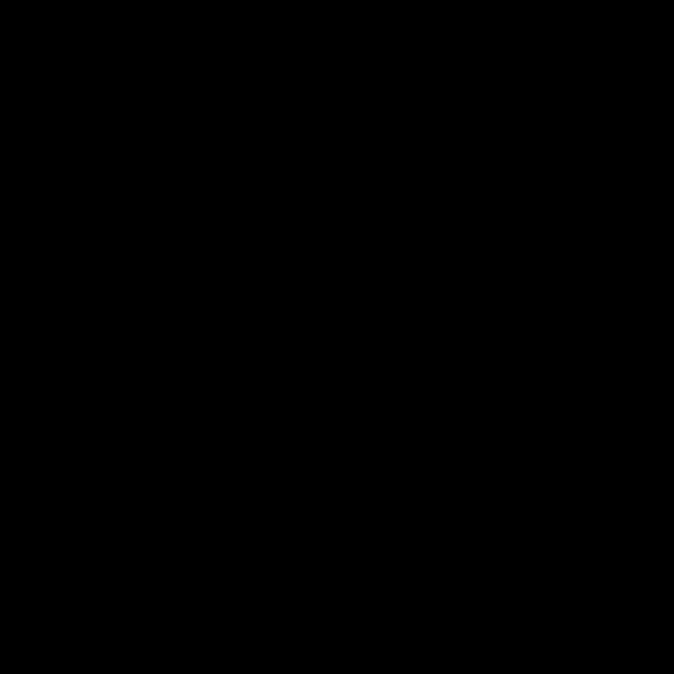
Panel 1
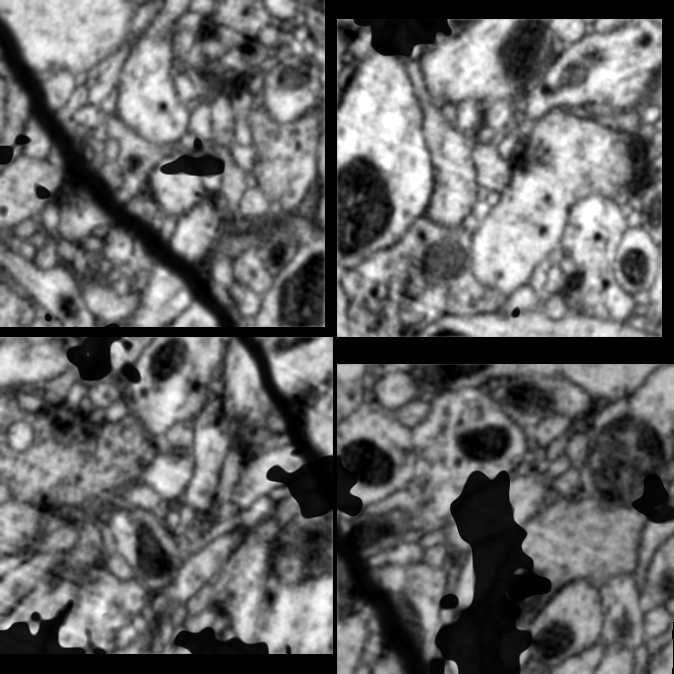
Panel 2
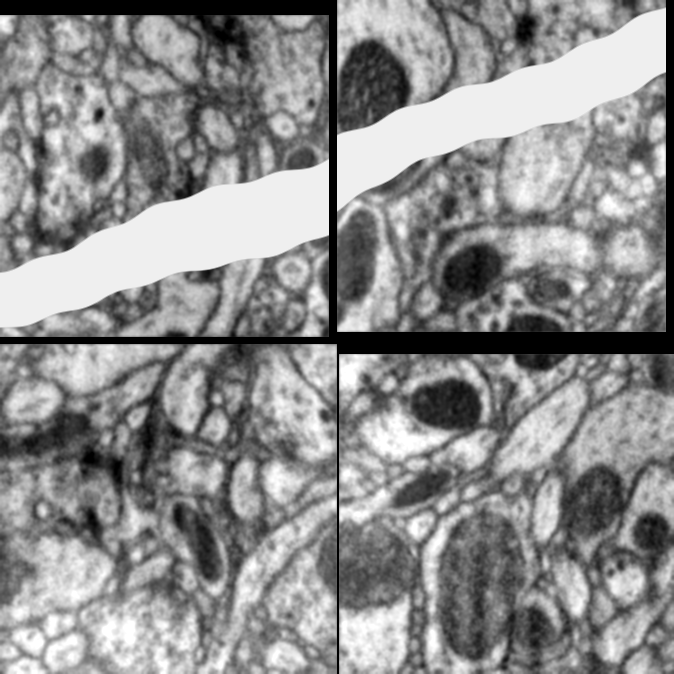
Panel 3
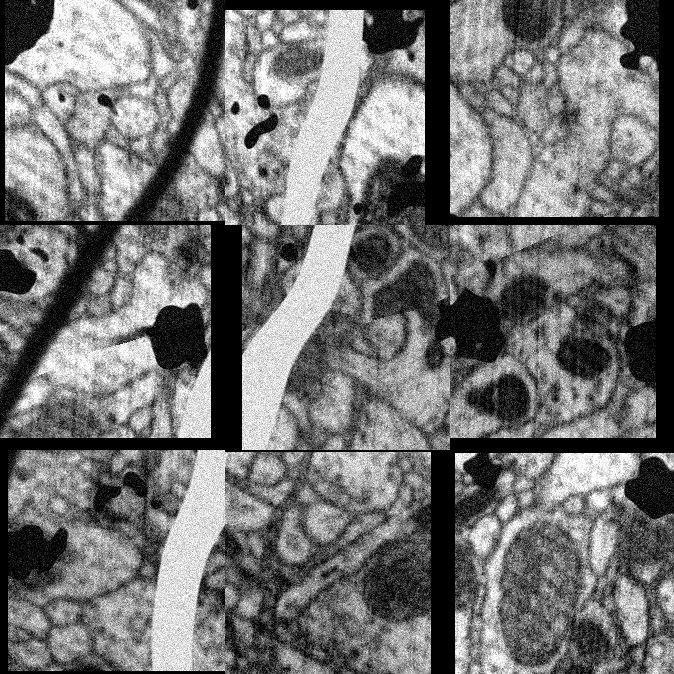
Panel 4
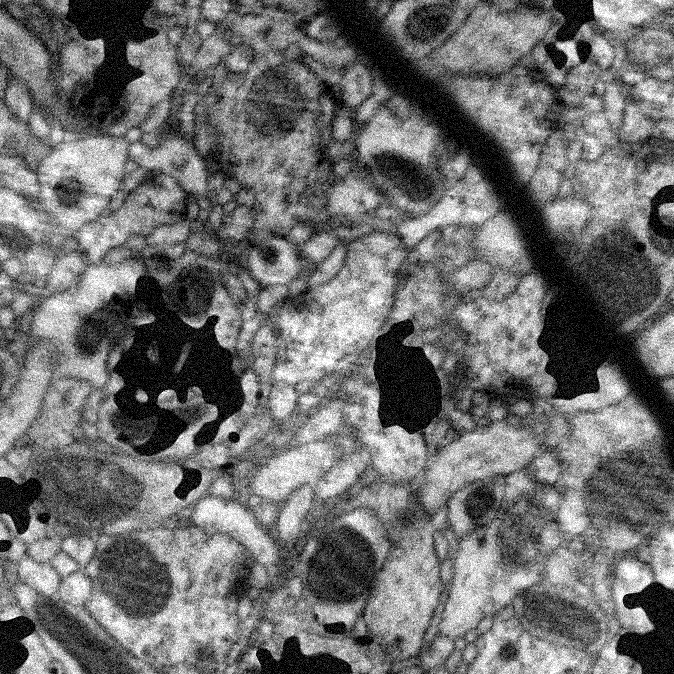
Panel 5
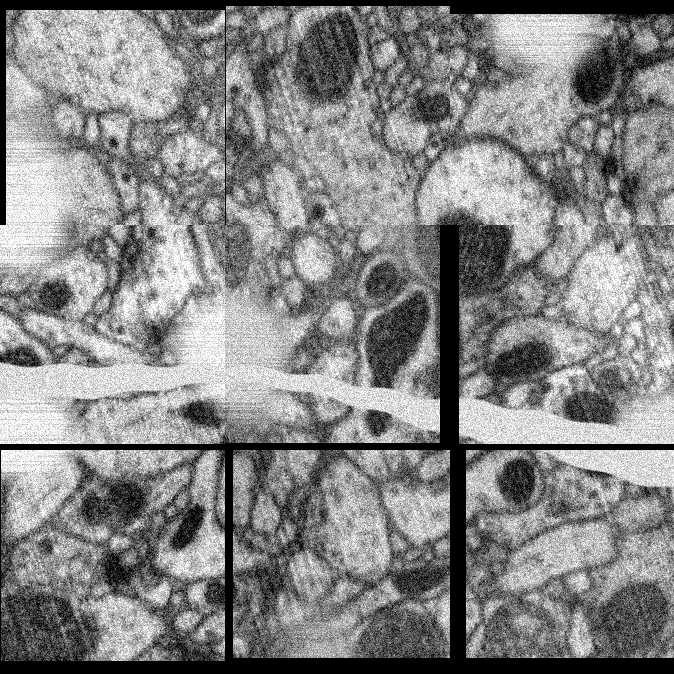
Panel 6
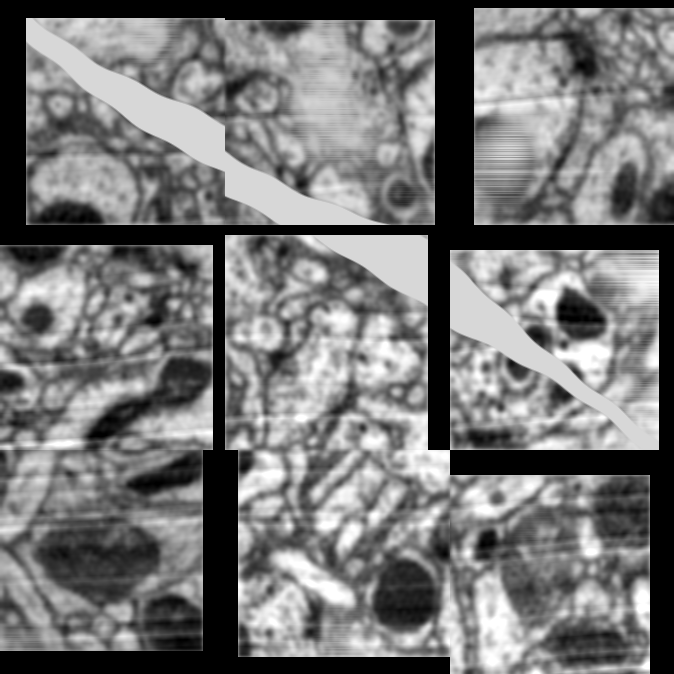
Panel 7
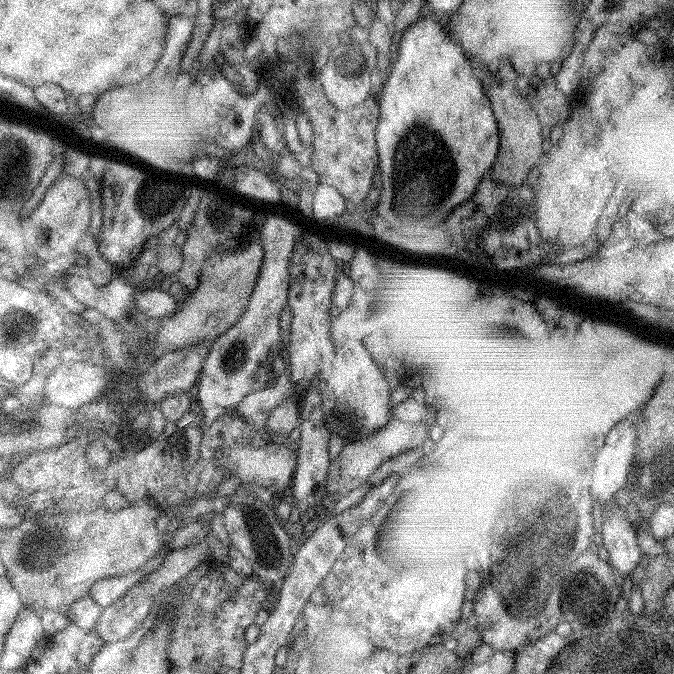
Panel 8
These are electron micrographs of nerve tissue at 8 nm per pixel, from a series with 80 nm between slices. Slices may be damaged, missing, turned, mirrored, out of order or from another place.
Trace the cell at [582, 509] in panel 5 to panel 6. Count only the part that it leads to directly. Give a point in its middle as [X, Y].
[580, 643]

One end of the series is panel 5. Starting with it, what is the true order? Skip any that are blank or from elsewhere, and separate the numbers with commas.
5, 7, 6, 4, 3, 8, 2

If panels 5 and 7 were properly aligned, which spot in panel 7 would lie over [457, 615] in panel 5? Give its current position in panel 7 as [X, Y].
[489, 664]

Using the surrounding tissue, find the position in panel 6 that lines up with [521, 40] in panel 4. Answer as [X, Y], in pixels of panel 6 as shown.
[591, 104]

